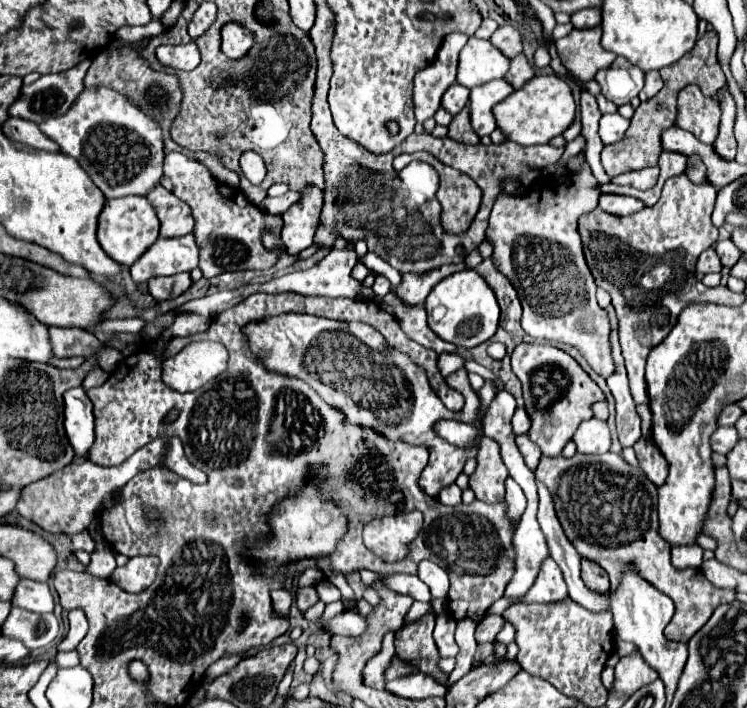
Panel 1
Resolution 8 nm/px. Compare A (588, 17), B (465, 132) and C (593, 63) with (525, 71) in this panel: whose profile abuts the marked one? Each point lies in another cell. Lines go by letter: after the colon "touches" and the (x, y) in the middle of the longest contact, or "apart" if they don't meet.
A: apart
B: apart
C: apart

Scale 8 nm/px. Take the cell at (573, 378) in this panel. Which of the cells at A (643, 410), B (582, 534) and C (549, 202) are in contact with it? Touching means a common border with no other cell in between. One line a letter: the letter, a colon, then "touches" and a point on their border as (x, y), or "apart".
A: apart
B: touches (550, 456)
C: touches (548, 341)

